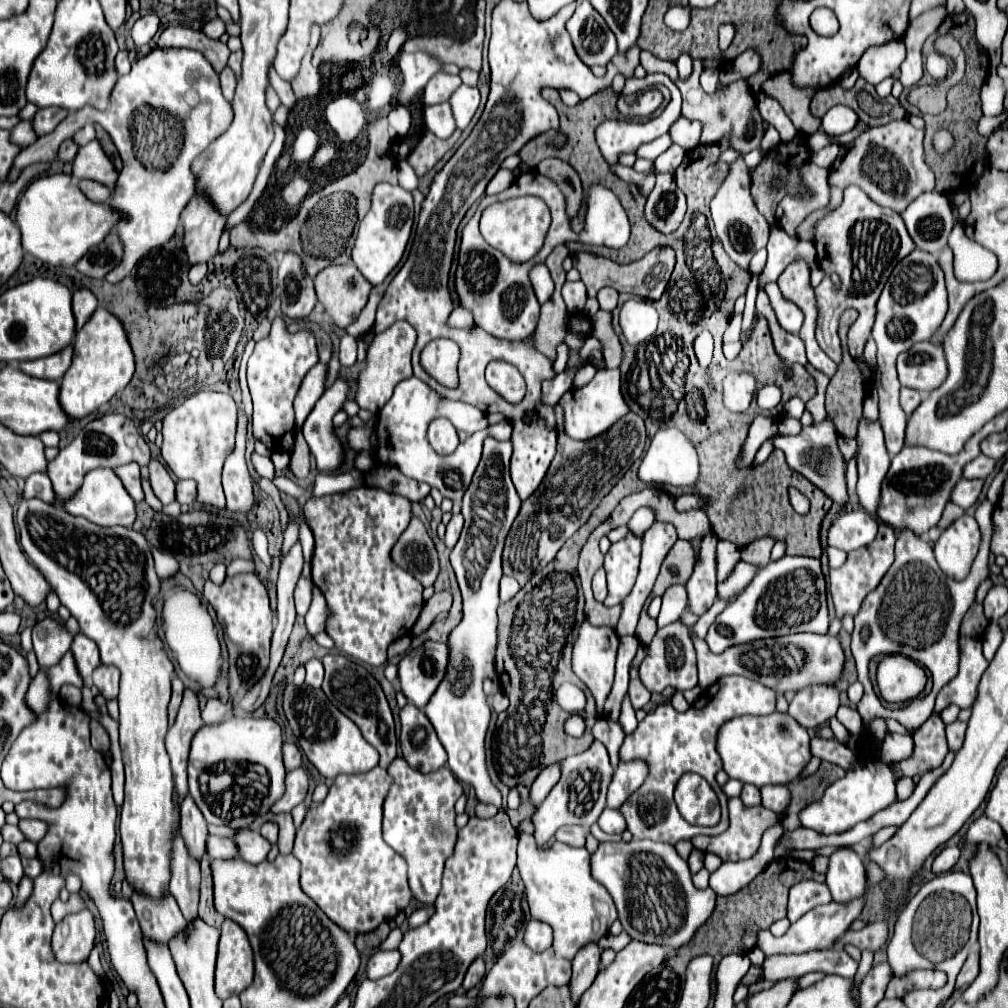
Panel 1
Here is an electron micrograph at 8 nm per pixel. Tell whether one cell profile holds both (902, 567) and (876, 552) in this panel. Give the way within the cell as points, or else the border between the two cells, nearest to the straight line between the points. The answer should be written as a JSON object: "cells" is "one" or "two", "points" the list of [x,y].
{"cells":"two","points":[[854,619],[859,610],[862,609],[867,594],[870,594],[879,586],[883,576],[894,562],[896,531]]}

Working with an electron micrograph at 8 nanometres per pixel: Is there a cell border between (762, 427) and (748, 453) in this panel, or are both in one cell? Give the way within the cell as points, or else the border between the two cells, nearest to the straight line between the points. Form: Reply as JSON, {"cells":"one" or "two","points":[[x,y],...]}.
{"cells":"one","points":[[755,440]]}

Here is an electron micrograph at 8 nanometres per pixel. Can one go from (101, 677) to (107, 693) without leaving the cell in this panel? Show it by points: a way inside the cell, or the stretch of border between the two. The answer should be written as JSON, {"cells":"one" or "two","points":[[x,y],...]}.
{"cells":"one","points":[[107,685]]}

